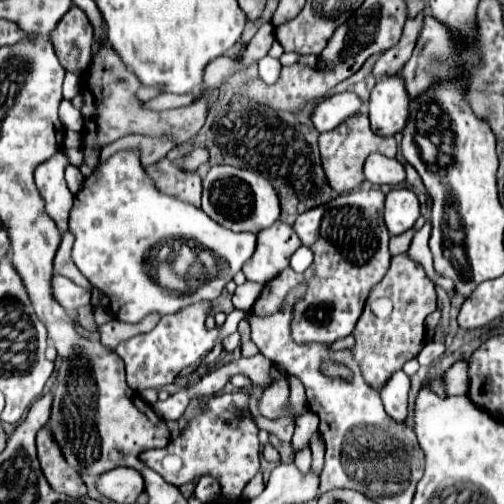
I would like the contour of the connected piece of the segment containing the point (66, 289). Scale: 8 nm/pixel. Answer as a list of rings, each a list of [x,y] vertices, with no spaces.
[[[54,276],[52,278],[52,290],[54,290],[54,298],[68,312],[76,312],[78,308],[88,306],[91,303],[91,291],[76,286],[66,276]]]

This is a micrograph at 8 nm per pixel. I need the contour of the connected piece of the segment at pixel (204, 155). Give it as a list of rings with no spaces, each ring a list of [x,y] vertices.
[[[198,148],[198,150],[194,150],[190,156],[186,156],[184,158],[184,162],[182,162],[182,166],[186,166],[186,170],[198,170],[202,164],[206,164],[208,162],[208,152],[204,150],[204,148]]]

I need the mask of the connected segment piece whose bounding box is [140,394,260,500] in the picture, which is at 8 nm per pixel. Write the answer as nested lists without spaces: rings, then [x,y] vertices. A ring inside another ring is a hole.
[[[218,394],[208,398],[206,410],[188,420],[178,438],[174,438],[166,448],[144,450],[140,460],[174,486],[196,482],[200,476],[212,476],[218,480],[226,498],[238,500],[244,486],[260,468],[260,430],[248,410],[250,398],[236,396],[238,394]]]

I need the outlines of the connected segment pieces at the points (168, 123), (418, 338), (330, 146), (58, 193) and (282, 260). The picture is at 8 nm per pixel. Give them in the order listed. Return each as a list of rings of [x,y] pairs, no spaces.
[[[108,44],[100,46],[98,52],[92,56],[92,64],[88,72],[82,78],[82,92],[84,92],[82,136],[84,136],[86,146],[92,146],[92,144],[106,146],[128,134],[146,134],[146,136],[170,134],[176,142],[186,142],[192,136],[196,136],[198,130],[204,126],[206,114],[208,114],[208,104],[204,98],[194,100],[186,108],[150,112],[150,110],[144,110],[142,102],[138,102],[134,96],[138,86],[140,86],[138,78],[122,64],[122,60],[110,50],[110,46]]]
[[[408,254],[392,256],[390,270],[378,282],[364,304],[364,312],[352,332],[354,346],[350,348],[354,360],[360,364],[362,376],[370,386],[382,386],[392,372],[400,370],[404,362],[418,356],[426,344],[426,316],[436,310],[436,290],[424,268]]]
[[[362,114],[360,116],[354,116],[354,118],[348,118],[346,122],[342,122],[342,126],[338,126],[338,128],[326,132],[326,134],[320,134],[318,144],[320,144],[320,156],[322,156],[324,172],[328,176],[330,186],[336,192],[354,190],[354,188],[358,188],[364,182],[362,166],[364,166],[364,160],[368,158],[368,154],[382,152],[384,156],[394,158],[396,156],[396,150],[398,150],[396,140],[394,138],[380,138],[380,136],[376,136],[370,130],[368,116],[362,116]]]
[[[58,152],[34,170],[34,182],[46,202],[46,212],[56,222],[60,234],[68,230],[68,214],[74,200],[74,194],[68,190],[64,180],[66,164],[68,164],[66,156]]]
[[[276,222],[274,226],[258,232],[256,252],[242,268],[244,276],[258,284],[270,282],[270,278],[276,278],[288,266],[288,260],[298,246],[298,236],[292,226],[284,222]]]

